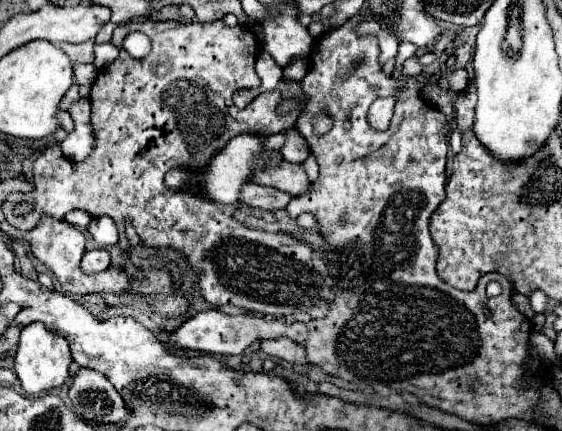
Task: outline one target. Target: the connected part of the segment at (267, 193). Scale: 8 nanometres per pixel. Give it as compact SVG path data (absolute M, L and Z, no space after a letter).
M248 182L242 188L240 202L248 204L248 206L258 206L258 208L264 208L264 210L280 210L290 202L290 196L282 190L272 188L272 186Z

